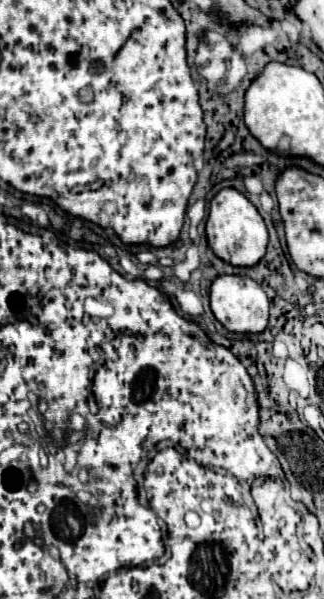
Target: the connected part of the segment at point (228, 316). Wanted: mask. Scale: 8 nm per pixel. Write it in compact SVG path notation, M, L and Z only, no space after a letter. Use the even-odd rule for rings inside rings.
M223 274L217 276L209 288L211 298L211 310L215 318L231 332L241 334L257 334L263 332L269 320L269 298L265 290L247 276L235 276L235 274Z

